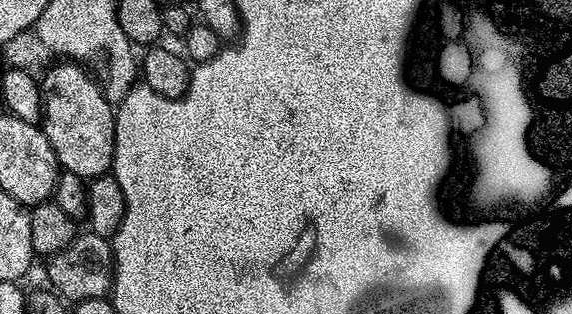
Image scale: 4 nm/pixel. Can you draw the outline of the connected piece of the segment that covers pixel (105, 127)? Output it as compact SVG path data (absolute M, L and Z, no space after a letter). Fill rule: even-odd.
M75 62L59 63L63 64L52 63L43 73L48 72L38 81L43 133L47 135L49 146L55 152L58 167L62 171L82 178L99 177L113 164L116 113L86 67Z

